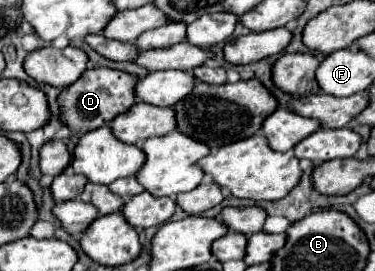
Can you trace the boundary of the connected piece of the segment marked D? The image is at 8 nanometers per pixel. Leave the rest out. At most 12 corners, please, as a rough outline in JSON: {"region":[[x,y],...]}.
{"region":[[87,69],[59,95],[63,123],[99,129],[137,103],[139,77]]}

